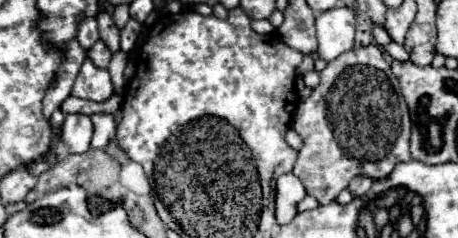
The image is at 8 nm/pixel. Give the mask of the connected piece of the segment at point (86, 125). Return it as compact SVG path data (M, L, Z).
M66 115L60 139L70 149L70 153L86 153L90 149L92 131L94 127L88 115Z

